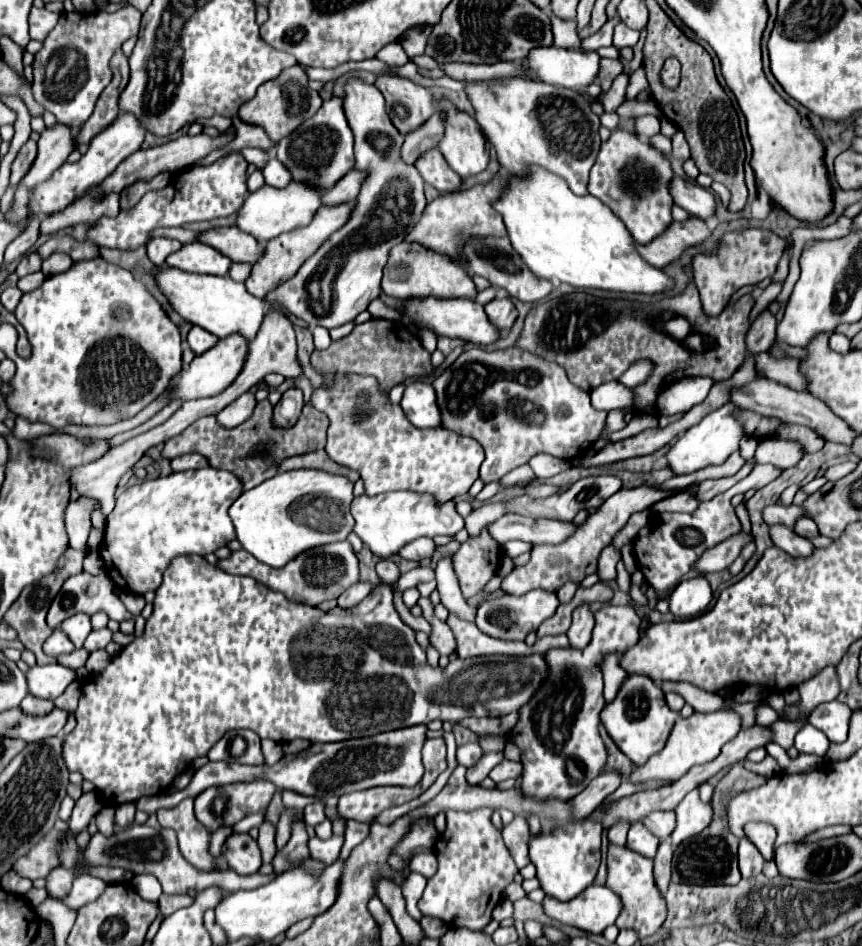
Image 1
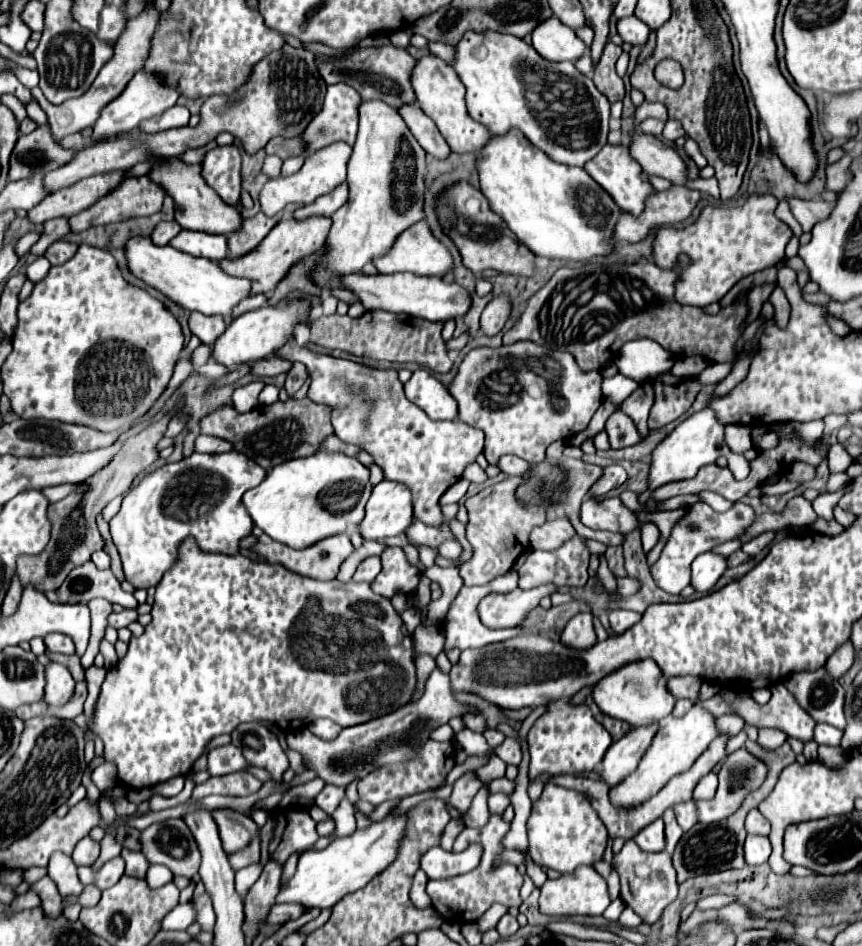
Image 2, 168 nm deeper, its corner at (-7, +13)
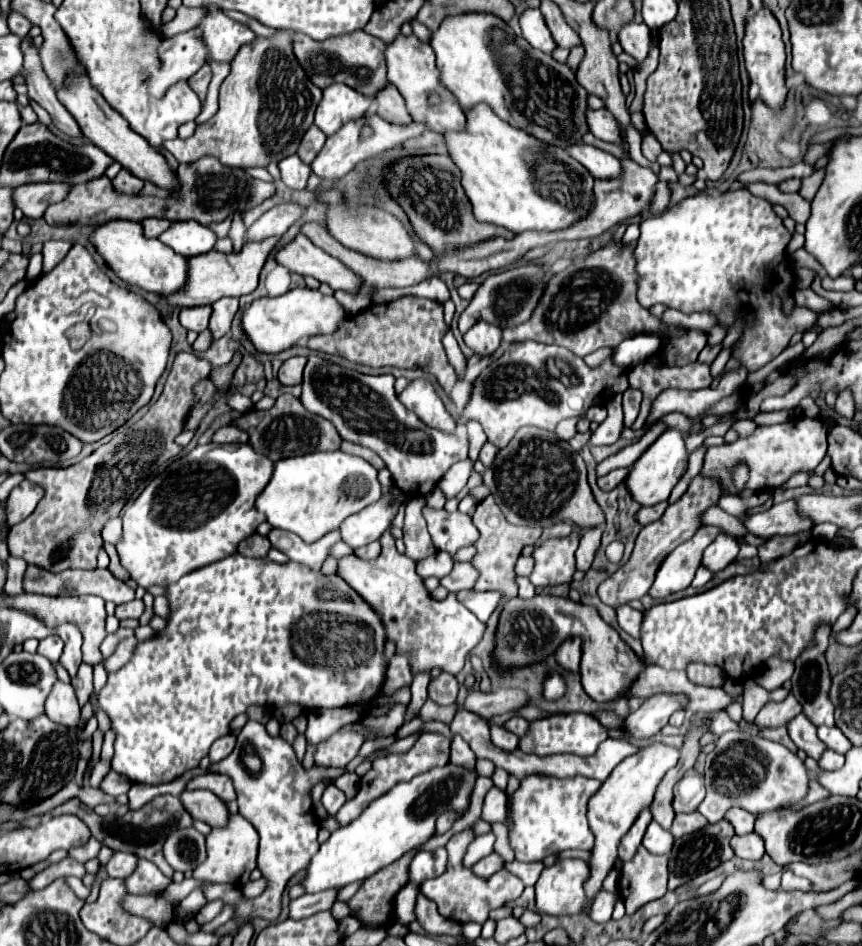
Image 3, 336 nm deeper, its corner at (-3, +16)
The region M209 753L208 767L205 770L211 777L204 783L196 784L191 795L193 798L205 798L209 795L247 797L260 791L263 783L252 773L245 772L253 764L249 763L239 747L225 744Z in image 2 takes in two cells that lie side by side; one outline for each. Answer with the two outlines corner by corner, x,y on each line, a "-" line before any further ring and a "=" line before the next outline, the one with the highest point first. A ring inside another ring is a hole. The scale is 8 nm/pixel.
225,744
222,747
212,749
209,753
208,767
205,770
212,777
242,772
248,767
253,767
253,764
249,763
246,756
242,754
242,750
234,744
=
245,771
211,776
204,783
196,784
191,796
196,799
205,798
209,795
247,797
247,795
258,793
262,784
262,781
259,781
252,773

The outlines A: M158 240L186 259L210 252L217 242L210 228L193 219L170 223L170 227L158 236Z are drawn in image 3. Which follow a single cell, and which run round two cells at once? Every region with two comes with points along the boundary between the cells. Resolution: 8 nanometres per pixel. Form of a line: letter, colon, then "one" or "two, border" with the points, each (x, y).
A: one

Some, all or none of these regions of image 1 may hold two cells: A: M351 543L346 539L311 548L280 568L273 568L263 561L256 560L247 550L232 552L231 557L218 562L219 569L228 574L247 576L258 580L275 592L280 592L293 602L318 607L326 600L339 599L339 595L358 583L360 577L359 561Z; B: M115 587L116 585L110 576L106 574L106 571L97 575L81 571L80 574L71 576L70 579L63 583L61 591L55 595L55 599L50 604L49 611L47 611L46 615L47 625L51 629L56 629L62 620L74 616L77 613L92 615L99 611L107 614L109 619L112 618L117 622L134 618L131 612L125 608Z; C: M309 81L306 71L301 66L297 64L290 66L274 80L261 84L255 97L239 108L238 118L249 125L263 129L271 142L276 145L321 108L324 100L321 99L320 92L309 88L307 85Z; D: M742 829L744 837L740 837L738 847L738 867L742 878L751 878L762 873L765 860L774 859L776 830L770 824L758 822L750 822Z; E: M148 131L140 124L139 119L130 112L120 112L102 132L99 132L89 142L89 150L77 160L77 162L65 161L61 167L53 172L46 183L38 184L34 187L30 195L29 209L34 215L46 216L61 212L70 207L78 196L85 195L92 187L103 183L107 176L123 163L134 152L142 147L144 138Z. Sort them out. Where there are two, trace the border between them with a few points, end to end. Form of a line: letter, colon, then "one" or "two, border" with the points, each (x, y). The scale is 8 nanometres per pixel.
A: one
B: one
C: one
D: two, border (744, 837), (754, 845), (765, 859)
E: one

